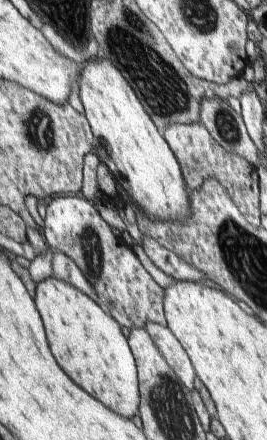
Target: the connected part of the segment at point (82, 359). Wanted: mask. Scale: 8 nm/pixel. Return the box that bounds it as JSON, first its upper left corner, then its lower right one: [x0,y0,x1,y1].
[35,276,141,418]

